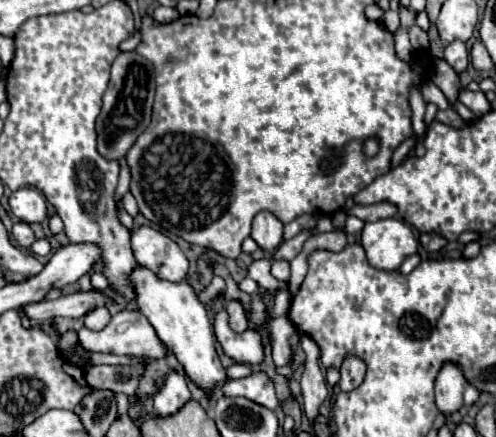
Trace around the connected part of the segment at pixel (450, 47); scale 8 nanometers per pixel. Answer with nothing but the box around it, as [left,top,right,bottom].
[444,40,468,72]

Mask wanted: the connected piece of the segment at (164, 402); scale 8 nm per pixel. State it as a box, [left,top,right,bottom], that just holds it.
[154,370,190,416]

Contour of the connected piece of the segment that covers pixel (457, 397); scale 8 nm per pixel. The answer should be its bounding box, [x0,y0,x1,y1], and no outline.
[436,362,466,416]

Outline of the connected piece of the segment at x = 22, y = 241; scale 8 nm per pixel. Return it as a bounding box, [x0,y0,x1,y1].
[12,222,36,248]

